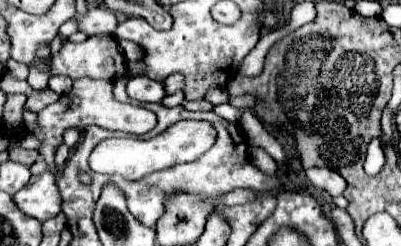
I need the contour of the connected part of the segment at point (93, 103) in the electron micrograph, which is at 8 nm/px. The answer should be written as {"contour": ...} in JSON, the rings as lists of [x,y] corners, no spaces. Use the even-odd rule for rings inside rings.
{"contour":[[[89,78],[75,80],[71,94],[63,94],[55,104],[49,104],[47,108],[43,108],[39,112],[37,122],[35,122],[35,130],[31,132],[41,142],[41,148],[37,152],[39,152],[41,160],[47,162],[47,166],[53,174],[57,174],[53,158],[55,158],[57,146],[63,144],[65,130],[79,128],[79,132],[85,132],[85,126],[91,126],[91,124],[101,126],[105,130],[121,130],[121,132],[141,136],[141,134],[153,130],[157,120],[155,120],[155,114],[143,106],[131,106],[131,104],[119,102],[113,96],[113,86],[109,80],[89,80]]]}

